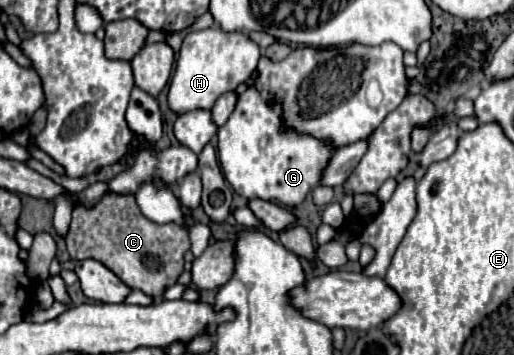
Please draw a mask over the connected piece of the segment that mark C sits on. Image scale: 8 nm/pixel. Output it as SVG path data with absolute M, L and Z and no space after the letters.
M106 192L94 206L84 206L76 204L72 210L72 222L70 230L64 236L68 252L74 260L98 260L102 262L108 270L112 270L126 286L138 288L154 298L160 298L164 292L164 286L176 284L178 276L184 270L184 252L190 250L190 226L194 224L192 214L184 214L184 224L154 224L148 220L136 204L134 194L116 194L116 192Z

